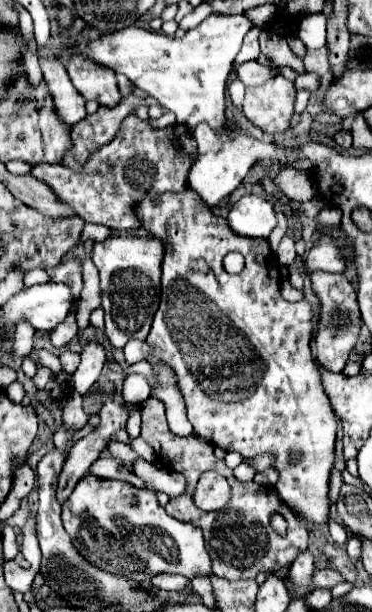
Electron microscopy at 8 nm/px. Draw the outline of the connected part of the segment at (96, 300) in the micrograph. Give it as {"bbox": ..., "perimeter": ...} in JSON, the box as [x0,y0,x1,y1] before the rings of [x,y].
{"bbox":[77,240,101,333],"perimeter":[[[91,240],[84,244],[85,253],[83,253],[83,291],[79,297],[79,305],[77,305],[77,325],[79,325],[79,333],[83,333],[89,325],[89,315],[93,309],[97,309],[101,305],[101,297],[99,297],[99,275],[97,275],[97,267],[91,261],[91,252],[93,249]]]}

